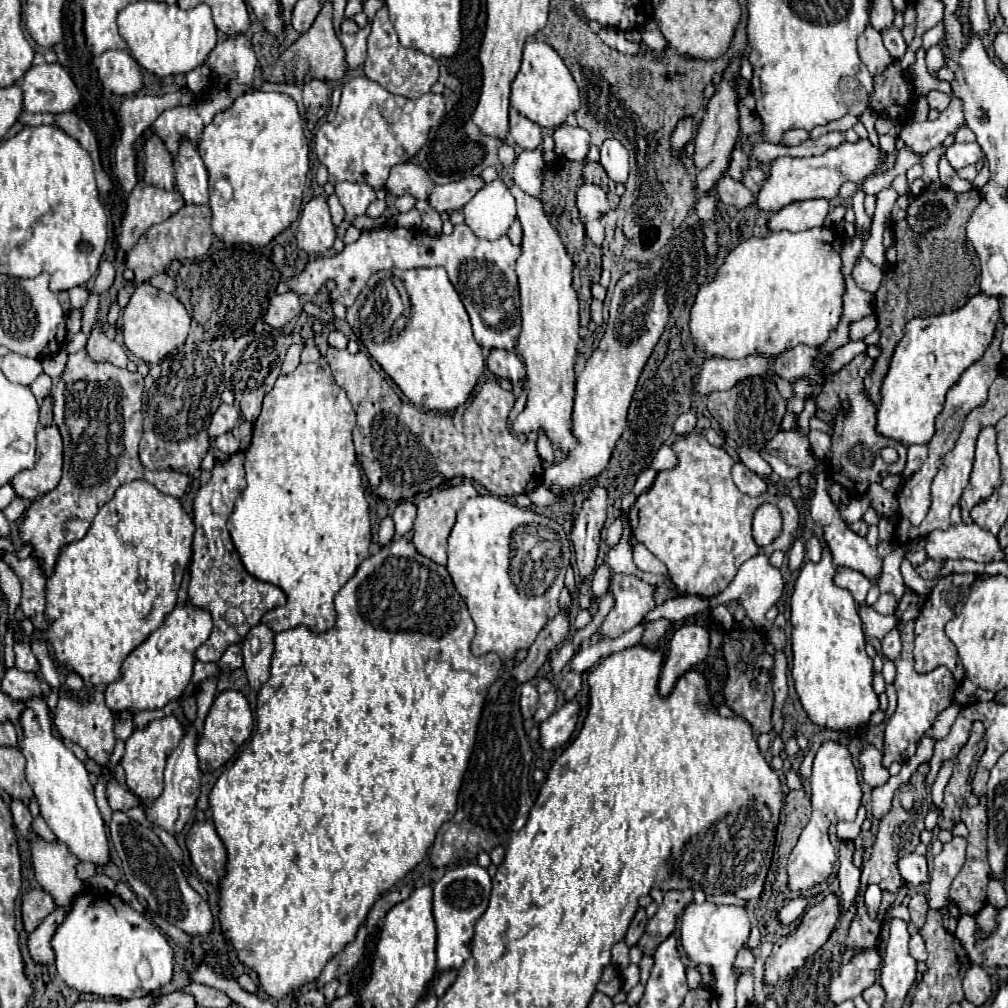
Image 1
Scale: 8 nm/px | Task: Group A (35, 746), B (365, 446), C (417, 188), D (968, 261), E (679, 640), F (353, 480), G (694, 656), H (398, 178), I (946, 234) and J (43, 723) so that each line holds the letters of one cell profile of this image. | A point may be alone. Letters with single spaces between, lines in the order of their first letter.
A J
B
C H
D I
E G
F

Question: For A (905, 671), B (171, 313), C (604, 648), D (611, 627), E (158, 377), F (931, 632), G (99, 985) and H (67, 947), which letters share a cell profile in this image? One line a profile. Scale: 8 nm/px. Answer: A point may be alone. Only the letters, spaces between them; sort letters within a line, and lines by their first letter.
A
B
C
D
E
F
G H

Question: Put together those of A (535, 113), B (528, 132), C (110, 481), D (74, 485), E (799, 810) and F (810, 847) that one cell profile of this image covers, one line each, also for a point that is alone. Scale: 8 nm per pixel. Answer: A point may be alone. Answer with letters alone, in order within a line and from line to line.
A
B
C D
E
F

